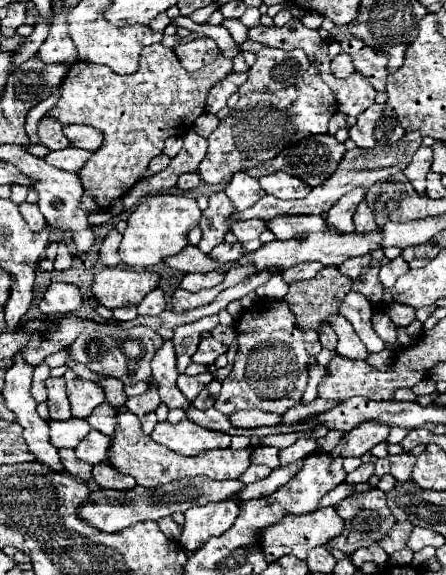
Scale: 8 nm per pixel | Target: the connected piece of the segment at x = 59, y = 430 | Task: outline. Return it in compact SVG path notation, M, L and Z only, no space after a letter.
M69 418L63 422L49 422L51 426L51 444L55 448L75 448L89 432L91 426L85 420L77 420L77 418Z

